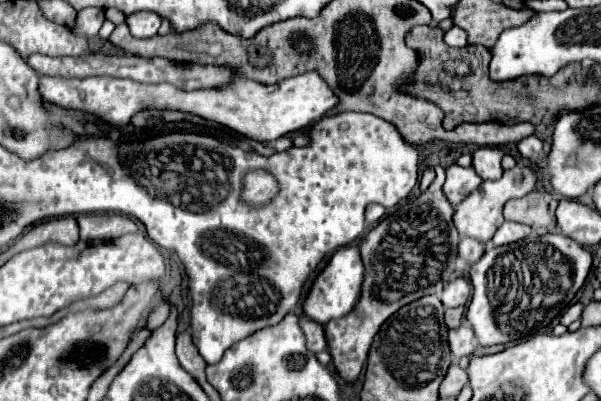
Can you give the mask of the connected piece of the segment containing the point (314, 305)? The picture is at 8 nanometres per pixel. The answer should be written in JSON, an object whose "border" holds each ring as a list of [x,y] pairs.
{"border":[[[356,245],[342,247],[340,251],[336,251],[332,255],[330,263],[326,265],[326,269],[316,277],[308,297],[304,301],[304,313],[312,321],[318,321],[322,325],[326,325],[332,319],[340,319],[340,317],[352,313],[356,309],[358,301],[360,301],[362,281],[364,281],[364,263],[362,263],[360,249]]]}

